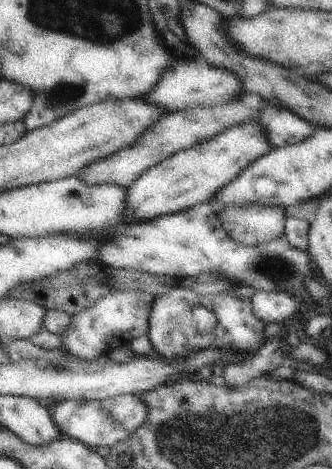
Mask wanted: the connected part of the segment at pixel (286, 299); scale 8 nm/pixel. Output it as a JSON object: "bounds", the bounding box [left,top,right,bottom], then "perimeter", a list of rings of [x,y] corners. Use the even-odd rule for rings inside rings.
{"bounds":[252,291,302,324],"perimeter":[[[256,291],[252,297],[252,314],[264,322],[274,324],[288,319],[300,309],[302,300],[290,296],[290,292]]]}

